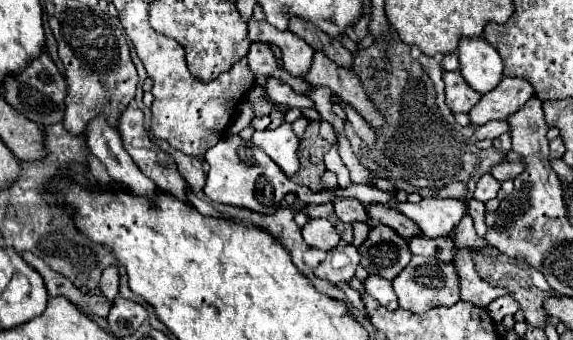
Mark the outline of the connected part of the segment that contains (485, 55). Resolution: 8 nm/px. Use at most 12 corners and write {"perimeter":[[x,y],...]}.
{"perimeter":[[461,37],[459,71],[487,93],[503,77],[503,61],[483,37]]}

